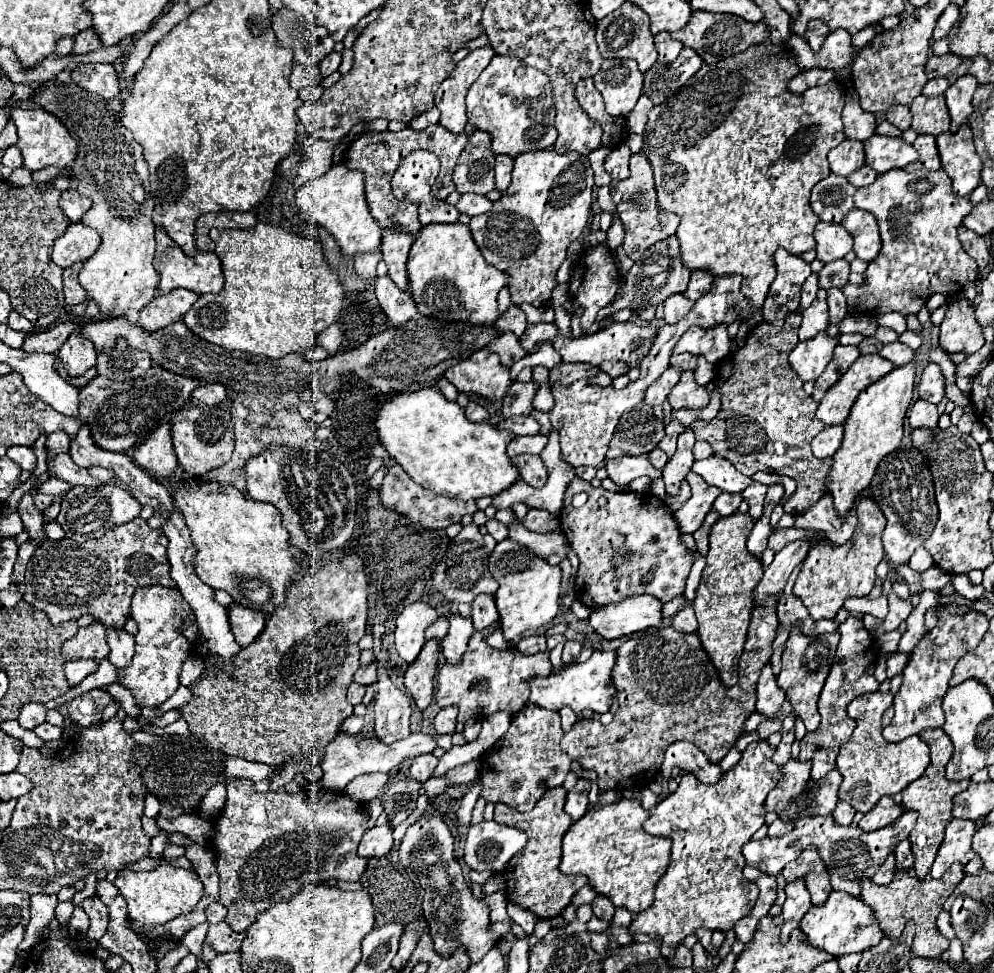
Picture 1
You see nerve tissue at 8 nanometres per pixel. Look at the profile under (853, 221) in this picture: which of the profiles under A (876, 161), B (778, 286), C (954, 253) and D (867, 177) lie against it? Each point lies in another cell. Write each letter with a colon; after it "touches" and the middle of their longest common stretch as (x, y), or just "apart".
A: apart
B: apart
C: touches (878, 229)
D: apart

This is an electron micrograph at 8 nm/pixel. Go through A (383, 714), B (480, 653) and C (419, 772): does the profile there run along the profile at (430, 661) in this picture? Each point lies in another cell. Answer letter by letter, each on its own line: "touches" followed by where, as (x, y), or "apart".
A: touches (407, 693)
B: touches (434, 681)
C: apart

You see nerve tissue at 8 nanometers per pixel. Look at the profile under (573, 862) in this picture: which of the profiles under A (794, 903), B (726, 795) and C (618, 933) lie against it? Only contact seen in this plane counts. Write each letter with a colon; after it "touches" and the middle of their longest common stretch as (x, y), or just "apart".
A: apart
B: touches (666, 865)
C: touches (625, 908)

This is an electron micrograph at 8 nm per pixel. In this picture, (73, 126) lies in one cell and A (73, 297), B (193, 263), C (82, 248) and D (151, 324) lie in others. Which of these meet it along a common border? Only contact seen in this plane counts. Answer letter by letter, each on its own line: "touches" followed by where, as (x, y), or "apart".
A: touches (79, 282)
B: touches (153, 260)
C: touches (99, 237)
D: touches (149, 302)

